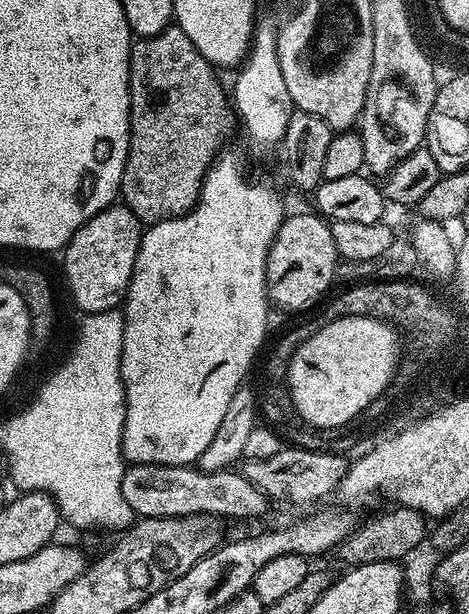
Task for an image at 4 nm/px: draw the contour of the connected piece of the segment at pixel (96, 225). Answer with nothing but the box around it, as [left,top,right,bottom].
[62,204,142,315]

